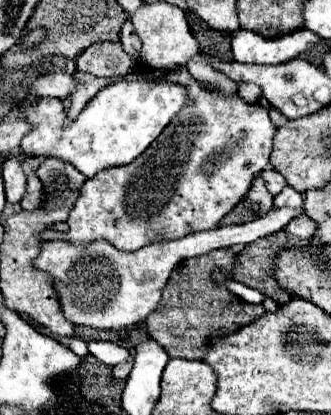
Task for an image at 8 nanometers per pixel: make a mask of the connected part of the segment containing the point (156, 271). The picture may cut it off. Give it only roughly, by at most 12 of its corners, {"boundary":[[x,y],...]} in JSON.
{"boundary":[[303,210],[121,252],[43,242],[71,324],[121,330],[159,306],[185,258],[247,246]]}

